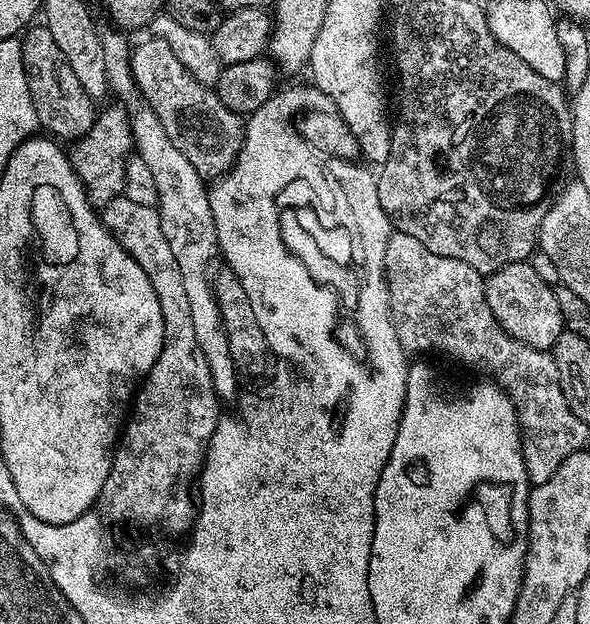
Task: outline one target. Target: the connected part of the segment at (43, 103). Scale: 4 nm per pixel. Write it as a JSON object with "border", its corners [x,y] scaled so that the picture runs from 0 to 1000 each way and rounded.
{"border":[[[73,42],[51,43],[36,64],[36,91],[64,200],[85,220],[117,224],[115,228],[136,224],[158,200],[161,163],[144,149],[141,138],[134,138],[134,125],[127,125],[114,93],[107,93],[107,80],[93,74],[93,61],[86,61],[86,54]]]}

